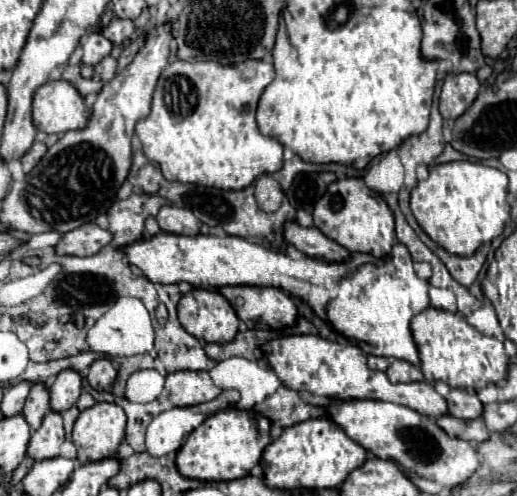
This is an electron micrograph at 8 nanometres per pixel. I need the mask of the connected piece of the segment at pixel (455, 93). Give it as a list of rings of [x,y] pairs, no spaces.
[[[467,72],[447,74],[439,98],[441,116],[457,120],[461,114],[469,110],[477,94],[479,94],[479,80],[475,74],[467,74]]]

